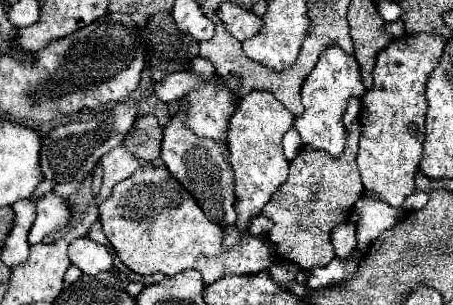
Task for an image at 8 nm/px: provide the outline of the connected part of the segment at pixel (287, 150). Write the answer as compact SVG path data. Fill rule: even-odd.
M290 128L286 134L284 134L284 154L288 158L288 162L292 162L296 156L298 156L298 148L302 146L302 138L298 134L296 128Z

